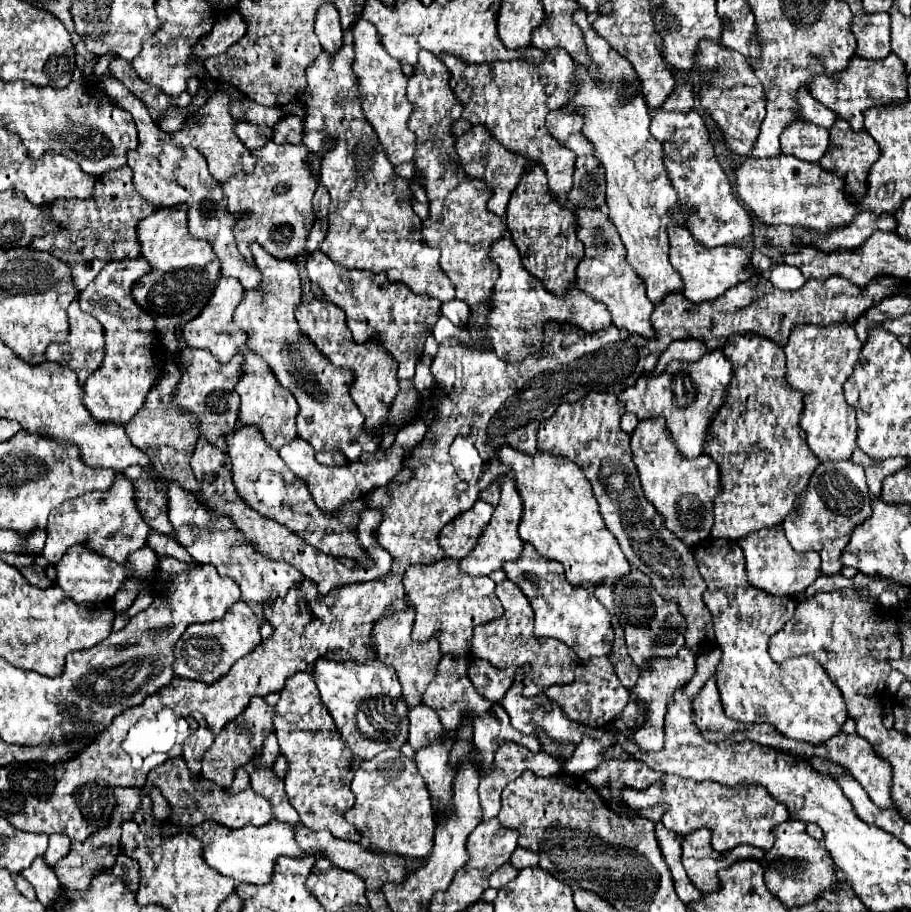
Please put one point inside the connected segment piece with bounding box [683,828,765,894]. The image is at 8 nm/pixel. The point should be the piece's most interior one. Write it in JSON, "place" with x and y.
{"place":[701,862]}

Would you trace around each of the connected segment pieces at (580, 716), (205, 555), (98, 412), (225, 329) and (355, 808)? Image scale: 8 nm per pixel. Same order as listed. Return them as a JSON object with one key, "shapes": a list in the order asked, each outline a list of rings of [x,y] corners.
{"shapes":[[[[607,656],[599,658],[599,660],[587,660],[587,662],[581,662],[577,668],[575,668],[575,680],[571,684],[563,684],[563,686],[551,686],[547,688],[543,694],[553,700],[557,704],[559,696],[561,696],[561,690],[565,690],[563,694],[563,702],[561,702],[561,710],[567,708],[571,712],[567,712],[569,718],[573,720],[579,720],[579,722],[585,722],[587,726],[593,726],[593,728],[605,728],[609,722],[615,720],[617,714],[623,712],[623,708],[627,706],[629,702],[629,690],[623,688],[623,684],[619,682],[617,674],[615,674],[615,668],[613,664],[609,662]]],[[[169,482],[169,520],[177,530],[177,540],[187,548],[187,552],[199,562],[199,564],[213,564],[221,576],[233,578],[241,588],[241,598],[245,602],[267,602],[277,596],[285,596],[285,592],[293,586],[299,586],[303,582],[303,574],[295,570],[287,562],[277,562],[271,558],[265,558],[255,550],[253,544],[245,540],[245,536],[235,528],[235,524],[225,518],[217,516],[211,508],[205,504],[199,504],[197,498],[183,490],[179,484]]],[[[145,258],[121,260],[121,262],[115,262],[115,268],[109,268],[103,272],[101,286],[87,286],[83,292],[79,292],[81,310],[95,316],[105,328],[105,340],[107,340],[105,360],[89,376],[87,384],[85,384],[85,406],[91,412],[91,416],[95,416],[95,420],[99,420],[101,424],[127,426],[133,420],[133,416],[139,412],[139,408],[145,404],[147,392],[153,388],[153,384],[159,380],[159,376],[163,374],[163,368],[165,368],[165,352],[157,338],[155,322],[143,308],[139,308],[135,304],[135,300],[131,296],[131,288],[139,280],[139,276],[145,276],[149,272],[151,272],[151,264]]],[[[235,278],[219,280],[219,288],[215,288],[215,292],[213,292],[211,300],[207,302],[207,306],[203,308],[203,312],[195,320],[191,320],[191,322],[187,322],[183,326],[183,340],[185,340],[185,344],[191,346],[191,348],[205,348],[205,350],[213,352],[219,362],[231,360],[235,356],[235,352],[239,352],[239,348],[247,340],[245,332],[235,332],[231,328],[233,312],[239,306],[241,298],[243,298],[243,286],[239,284],[239,280],[235,280]]],[[[387,750],[373,760],[361,762],[353,776],[351,790],[355,794],[355,804],[345,812],[345,818],[369,840],[371,850],[387,850],[409,858],[429,856],[435,818],[427,786],[411,758],[399,750]]]]}

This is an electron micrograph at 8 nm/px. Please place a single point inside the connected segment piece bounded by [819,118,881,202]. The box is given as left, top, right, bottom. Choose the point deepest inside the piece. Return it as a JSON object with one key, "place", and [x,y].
{"place":[852,153]}

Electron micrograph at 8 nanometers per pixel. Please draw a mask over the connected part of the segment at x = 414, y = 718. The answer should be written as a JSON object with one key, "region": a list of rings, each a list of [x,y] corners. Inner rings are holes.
{"region":[[[419,704],[417,708],[409,710],[409,736],[407,742],[411,744],[411,748],[417,752],[419,748],[425,748],[433,742],[445,740],[443,738],[443,726],[439,722],[439,716],[435,716],[435,712],[431,708],[427,708],[425,704]]]}

